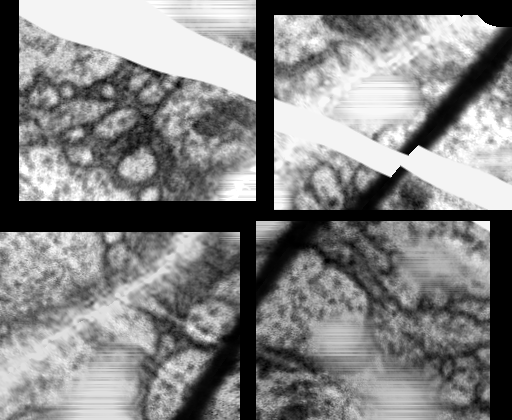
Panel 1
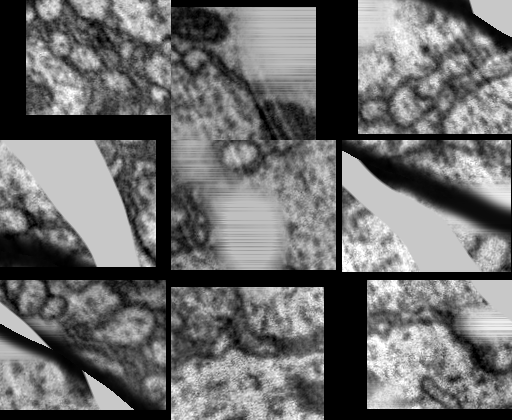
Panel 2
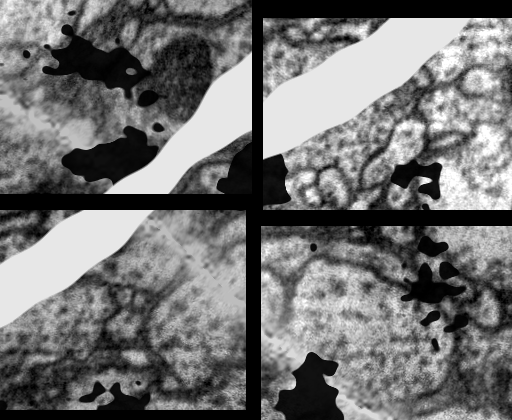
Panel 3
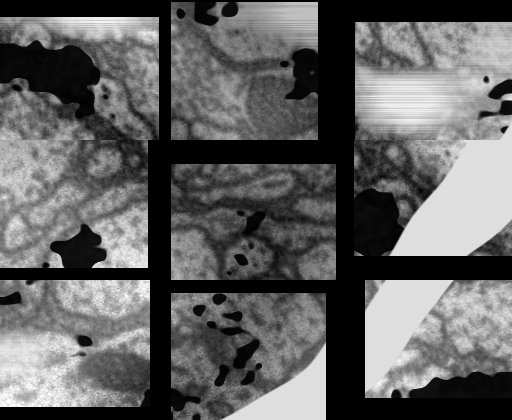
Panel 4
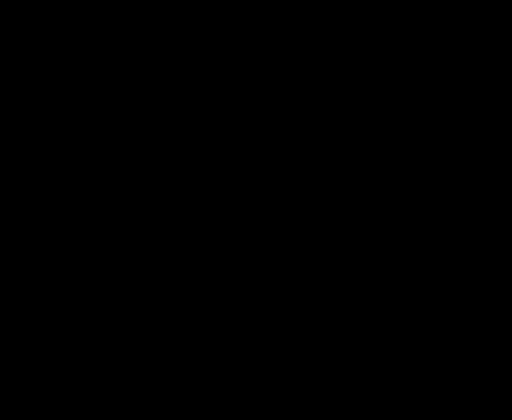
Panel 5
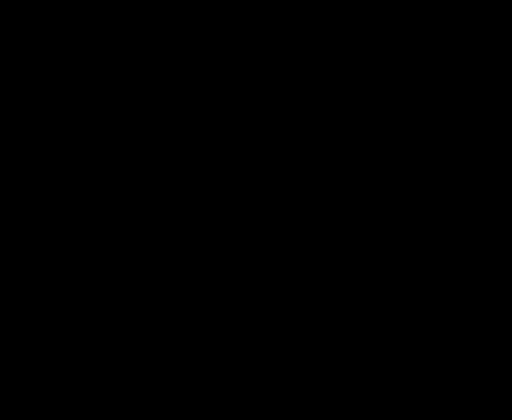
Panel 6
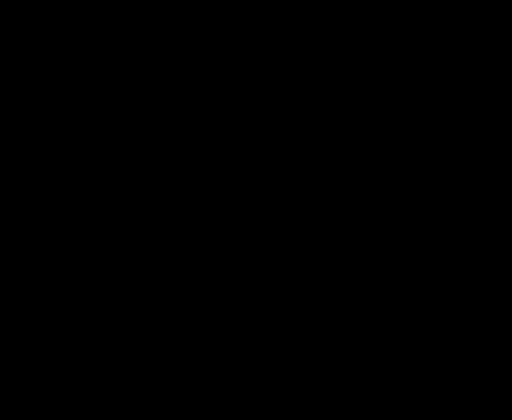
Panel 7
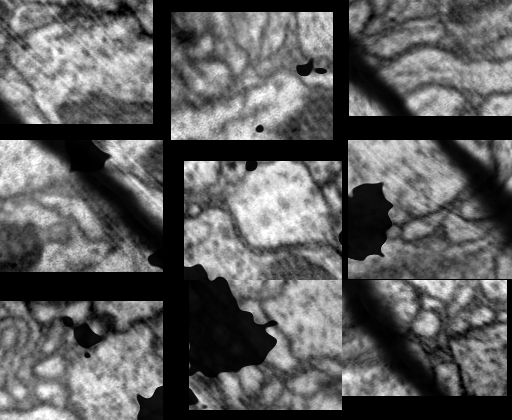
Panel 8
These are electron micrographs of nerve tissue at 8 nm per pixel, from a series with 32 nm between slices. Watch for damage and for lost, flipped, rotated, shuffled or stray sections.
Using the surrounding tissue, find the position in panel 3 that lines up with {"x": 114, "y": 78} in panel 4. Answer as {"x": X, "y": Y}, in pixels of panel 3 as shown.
{"x": 402, "y": 120}

